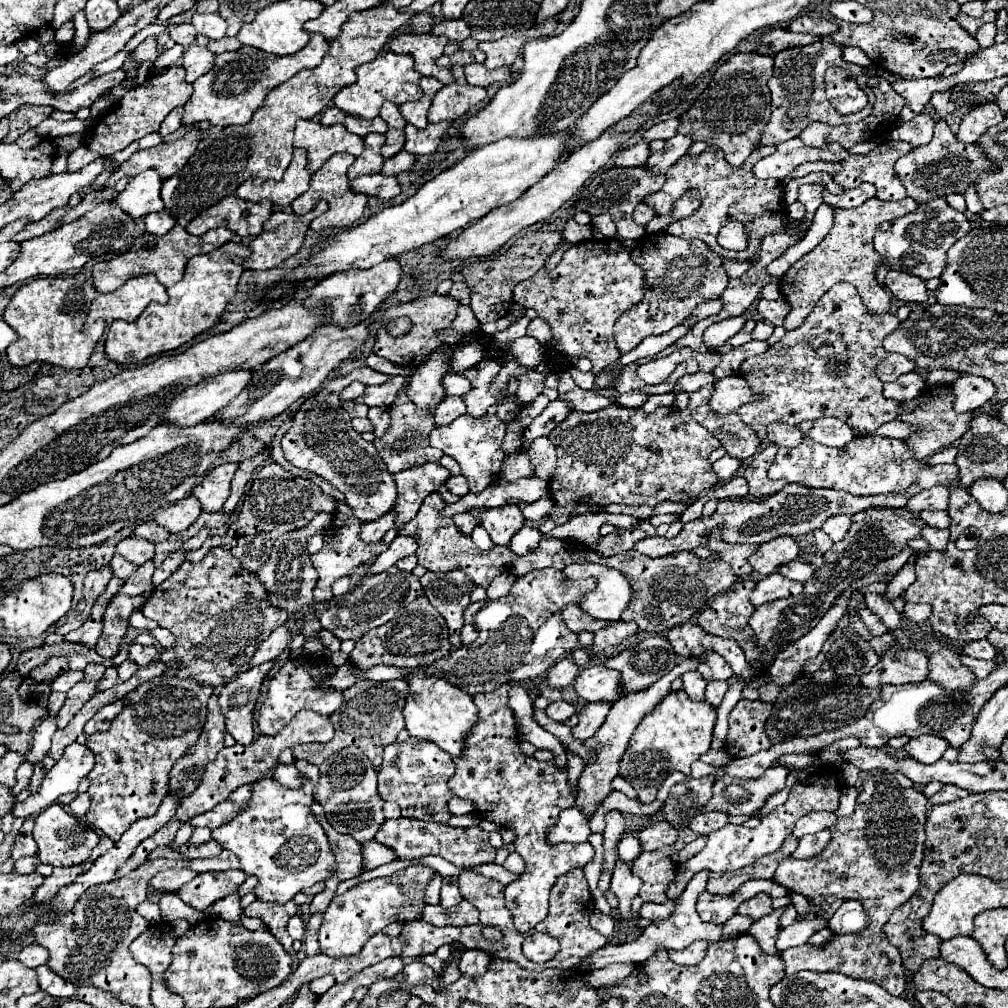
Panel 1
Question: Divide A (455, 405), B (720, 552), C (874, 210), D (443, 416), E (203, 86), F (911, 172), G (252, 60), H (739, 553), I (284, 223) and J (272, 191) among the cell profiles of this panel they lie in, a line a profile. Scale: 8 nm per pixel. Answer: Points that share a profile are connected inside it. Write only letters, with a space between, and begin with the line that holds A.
A D
B H
C
E G
F
I
J

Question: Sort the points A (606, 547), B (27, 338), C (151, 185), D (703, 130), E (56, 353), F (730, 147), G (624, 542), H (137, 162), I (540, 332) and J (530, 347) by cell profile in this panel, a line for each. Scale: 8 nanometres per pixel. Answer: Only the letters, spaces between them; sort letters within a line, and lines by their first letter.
A G
B E
C
D F
H
I
J

